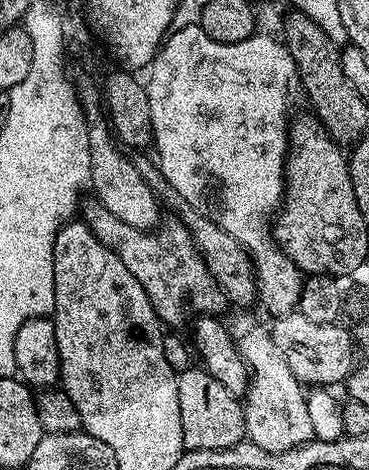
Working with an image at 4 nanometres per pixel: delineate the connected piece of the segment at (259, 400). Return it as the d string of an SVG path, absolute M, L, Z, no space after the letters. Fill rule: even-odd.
M237 315L227 323L227 330L233 339L233 344L245 358L245 364L249 366L248 390L243 396L245 434L248 442L259 445L259 449L267 449L267 453L283 453L290 451L292 447L301 447L305 443L314 442L311 416L307 413L306 388L292 375L284 355L272 340L270 328L265 323L261 324L253 315Z

